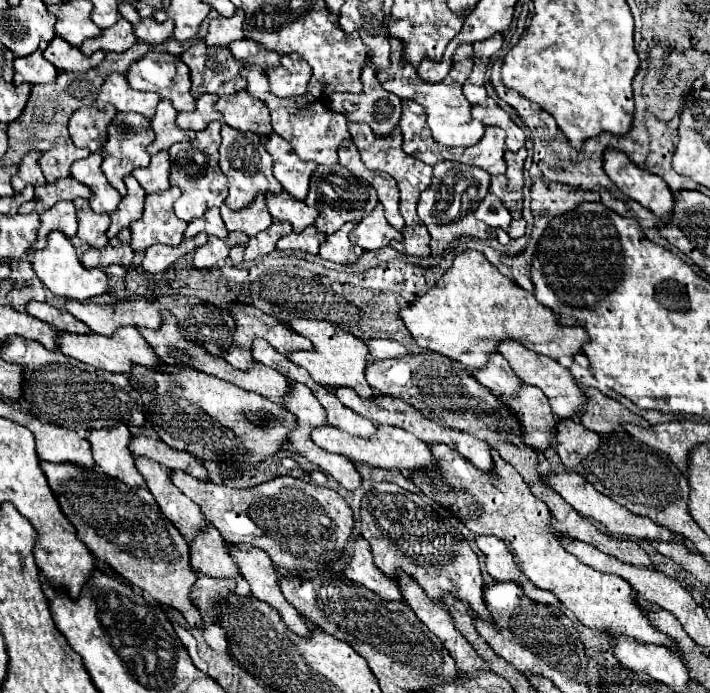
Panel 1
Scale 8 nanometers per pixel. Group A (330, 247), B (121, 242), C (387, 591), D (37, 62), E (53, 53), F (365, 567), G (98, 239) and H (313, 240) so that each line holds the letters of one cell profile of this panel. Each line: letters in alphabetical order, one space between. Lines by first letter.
A
B
C F
D
E
G
H

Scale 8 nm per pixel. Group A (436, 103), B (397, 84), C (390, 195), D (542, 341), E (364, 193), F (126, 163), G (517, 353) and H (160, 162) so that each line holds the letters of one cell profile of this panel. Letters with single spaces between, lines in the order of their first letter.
A B
C
D
E
F
G
H

